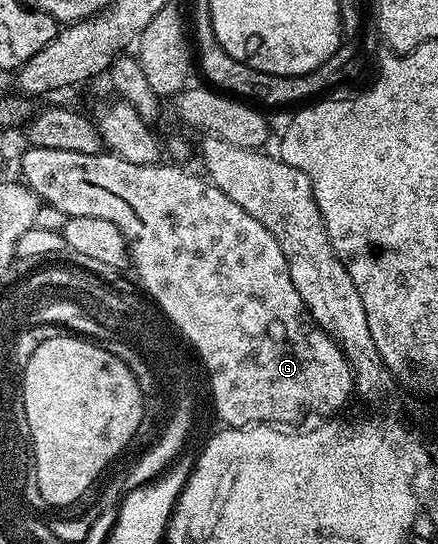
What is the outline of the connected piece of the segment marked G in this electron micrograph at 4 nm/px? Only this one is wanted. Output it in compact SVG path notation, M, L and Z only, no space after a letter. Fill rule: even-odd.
M25 147L24 157L20 160L20 172L22 175L23 183L27 184L35 196L40 197L41 201L49 208L57 208L62 210L64 217L70 216L85 216L86 218L106 218L106 222L114 222L114 226L118 226L118 230L123 234L124 241L128 243L128 255L130 257L131 267L136 267L136 272L140 275L140 280L144 283L146 291L152 295L152 300L157 309L167 318L168 322L174 326L178 326L187 332L188 339L196 341L196 344L200 345L200 350L204 352L205 360L208 360L208 364L212 365L213 370L216 372L216 400L219 400L219 411L217 417L219 421L230 428L237 428L238 426L246 426L247 424L275 424L277 426L283 425L284 420L292 420L295 416L300 416L303 412L328 412L324 414L336 414L340 407L347 402L348 399L353 399L354 385L352 383L352 367L348 364L347 358L344 356L344 351L333 342L330 337L322 331L321 328L317 328L314 321L312 321L312 315L306 310L306 306L302 302L302 298L298 298L298 290L294 290L294 282L290 282L290 270L286 266L286 258L282 258L282 249L278 247L278 242L274 242L274 234L270 234L270 230L266 230L266 226L262 226L262 222L257 222L256 219L250 218L250 214L246 214L246 210L242 210L242 206L238 206L238 202L234 202L230 198L226 198L226 194L222 194L222 190L218 190L218 186L214 186L211 180L205 178L203 175L195 176L192 172L187 172L184 166L177 166L172 162L161 162L159 164L147 164L146 166L138 166L134 162L126 162L122 158L111 154L78 154L73 151L67 150L52 150L52 149L40 149L35 147Z

